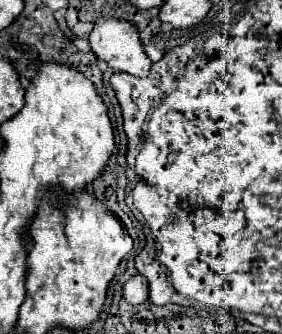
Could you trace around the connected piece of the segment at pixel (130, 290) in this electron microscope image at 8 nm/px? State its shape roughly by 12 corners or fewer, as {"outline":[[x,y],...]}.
{"outline":[[141,274],[123,284],[121,294],[129,304],[141,304],[149,294]]}

